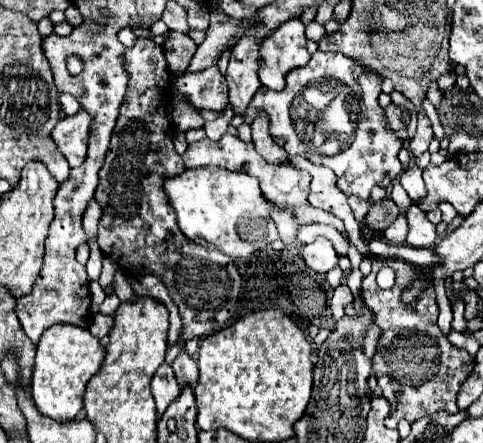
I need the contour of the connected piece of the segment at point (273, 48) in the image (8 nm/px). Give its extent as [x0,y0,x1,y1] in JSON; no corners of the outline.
[259,18,309,90]

